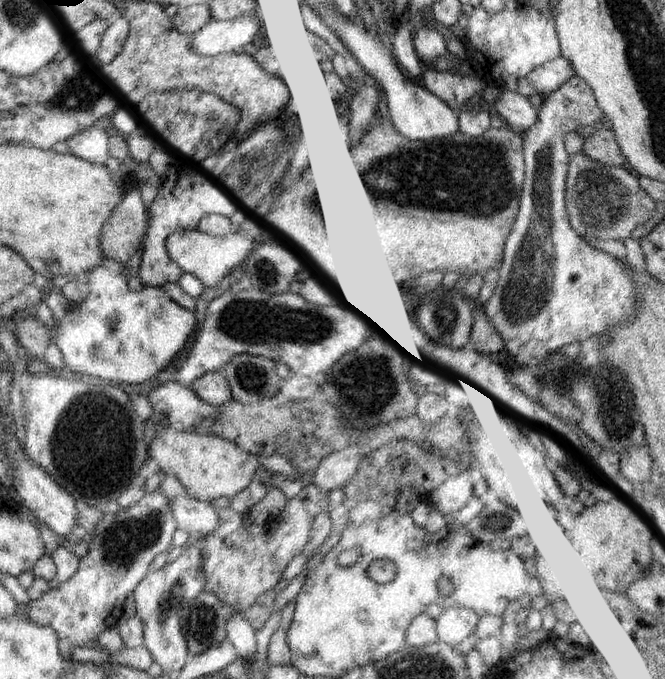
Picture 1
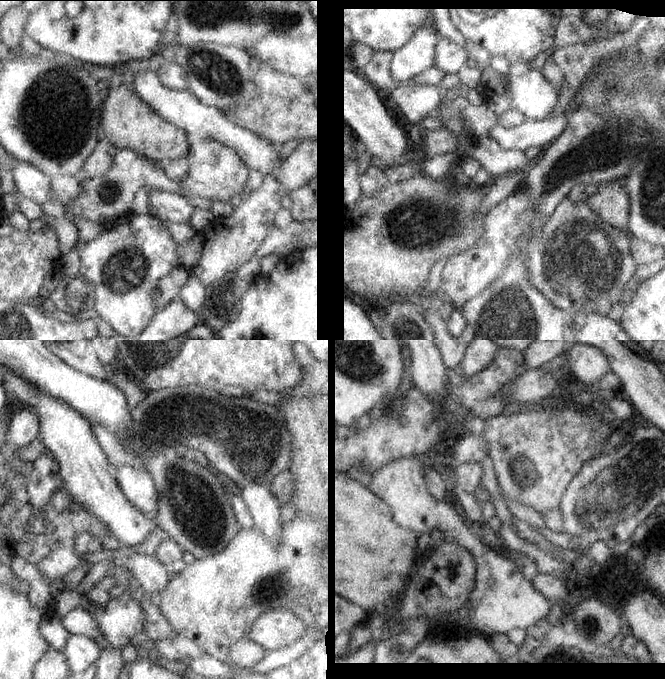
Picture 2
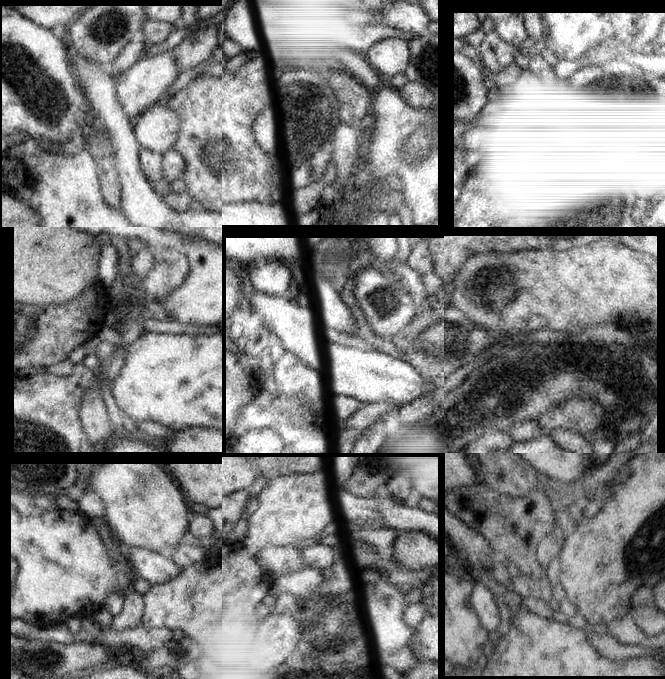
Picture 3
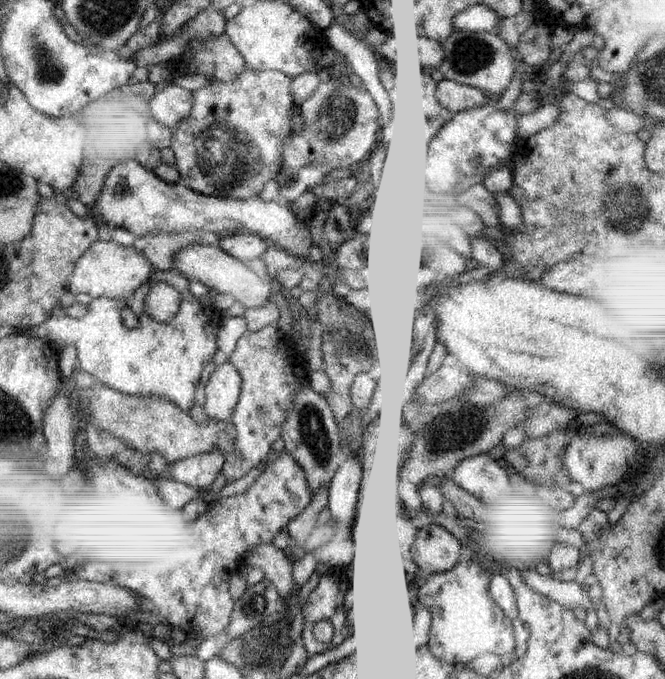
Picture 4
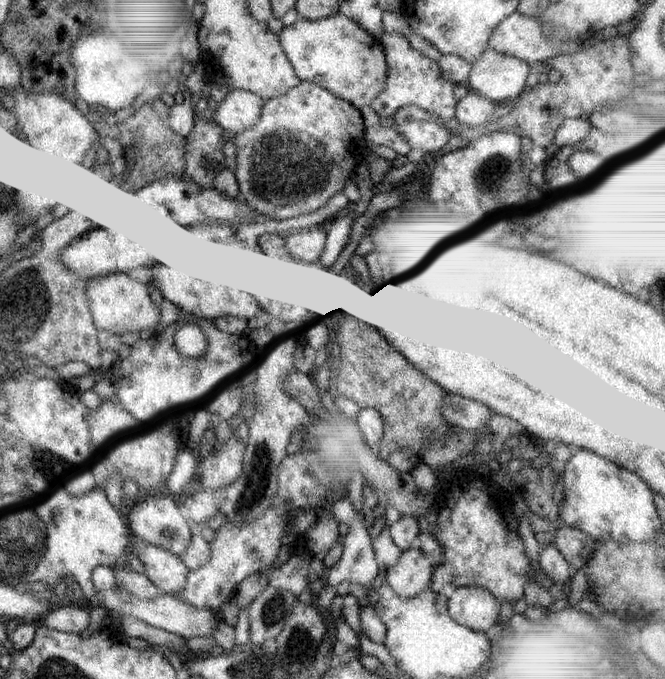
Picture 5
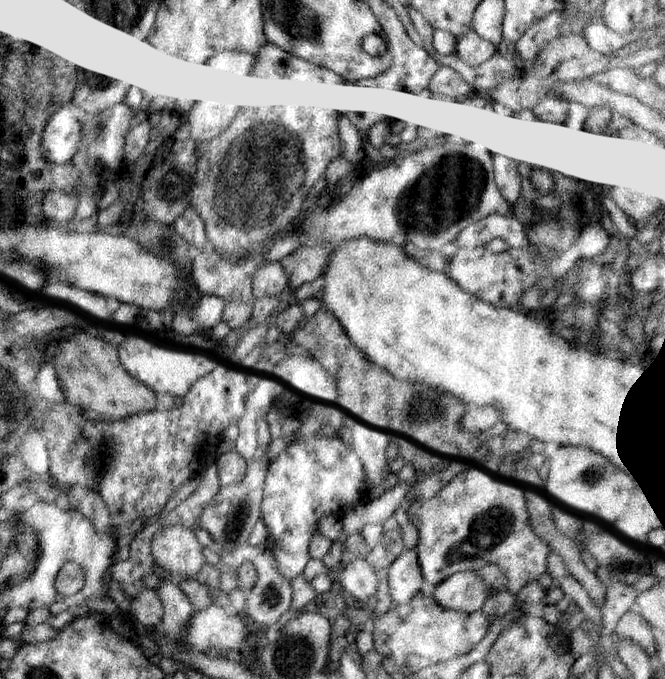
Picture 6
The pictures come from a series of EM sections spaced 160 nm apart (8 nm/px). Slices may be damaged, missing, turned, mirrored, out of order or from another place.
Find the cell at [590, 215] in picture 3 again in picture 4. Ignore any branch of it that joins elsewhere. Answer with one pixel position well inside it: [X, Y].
[583, 189]

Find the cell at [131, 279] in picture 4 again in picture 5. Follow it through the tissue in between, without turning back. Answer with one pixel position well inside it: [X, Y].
[115, 302]

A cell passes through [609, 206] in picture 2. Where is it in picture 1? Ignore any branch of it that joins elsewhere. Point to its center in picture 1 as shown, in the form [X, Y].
[602, 148]

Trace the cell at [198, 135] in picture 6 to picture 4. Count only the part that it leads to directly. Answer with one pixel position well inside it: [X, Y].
[169, 106]

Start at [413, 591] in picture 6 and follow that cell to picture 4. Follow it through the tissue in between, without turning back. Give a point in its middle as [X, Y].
[437, 549]

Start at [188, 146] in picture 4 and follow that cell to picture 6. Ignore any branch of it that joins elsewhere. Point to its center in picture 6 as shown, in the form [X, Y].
[256, 176]

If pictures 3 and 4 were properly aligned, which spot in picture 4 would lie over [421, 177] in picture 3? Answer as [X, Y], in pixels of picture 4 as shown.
[480, 171]

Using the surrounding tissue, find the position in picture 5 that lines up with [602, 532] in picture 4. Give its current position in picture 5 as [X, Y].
[582, 554]

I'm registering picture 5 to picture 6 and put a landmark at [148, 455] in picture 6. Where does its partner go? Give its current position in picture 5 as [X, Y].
[136, 447]

